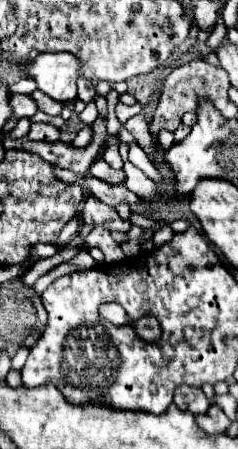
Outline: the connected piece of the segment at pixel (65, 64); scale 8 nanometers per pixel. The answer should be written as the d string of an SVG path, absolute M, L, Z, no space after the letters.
M38 54L38 58L26 66L28 76L38 82L38 90L60 102L72 102L78 98L78 78L82 66L74 54Z

